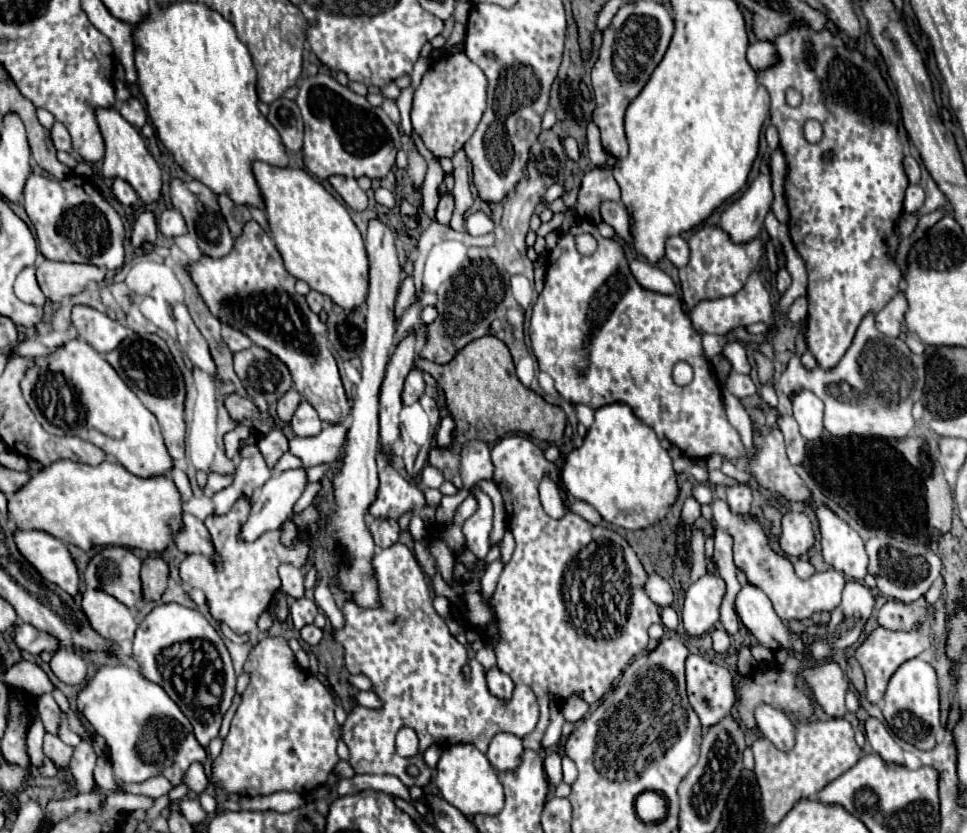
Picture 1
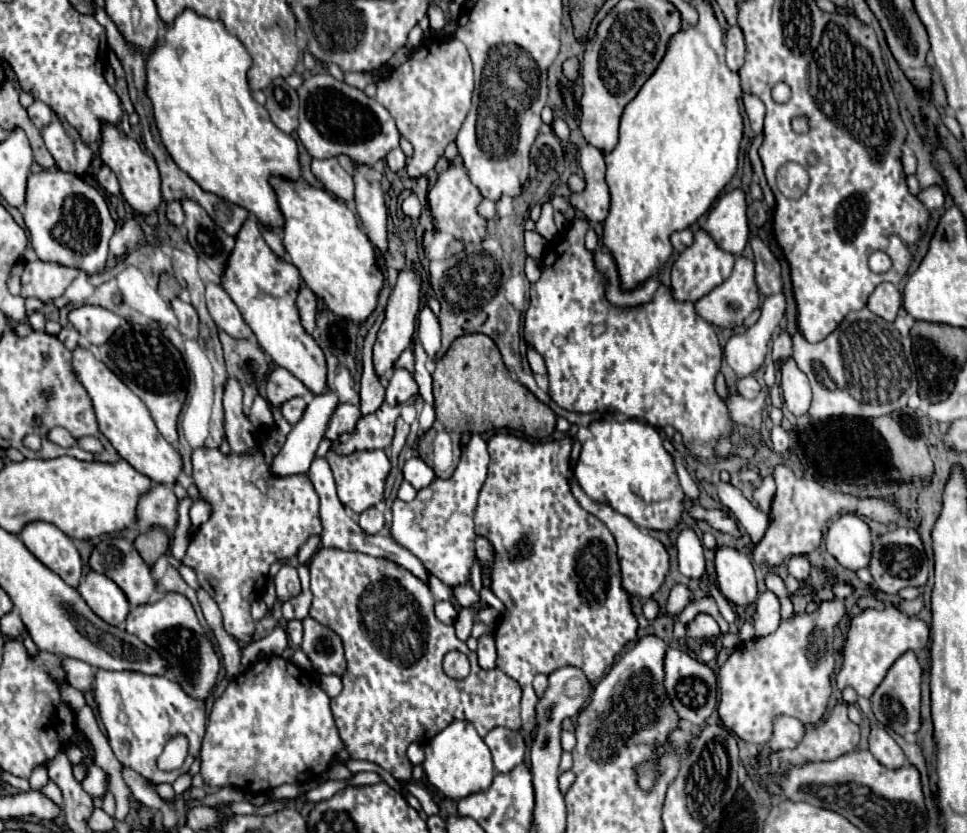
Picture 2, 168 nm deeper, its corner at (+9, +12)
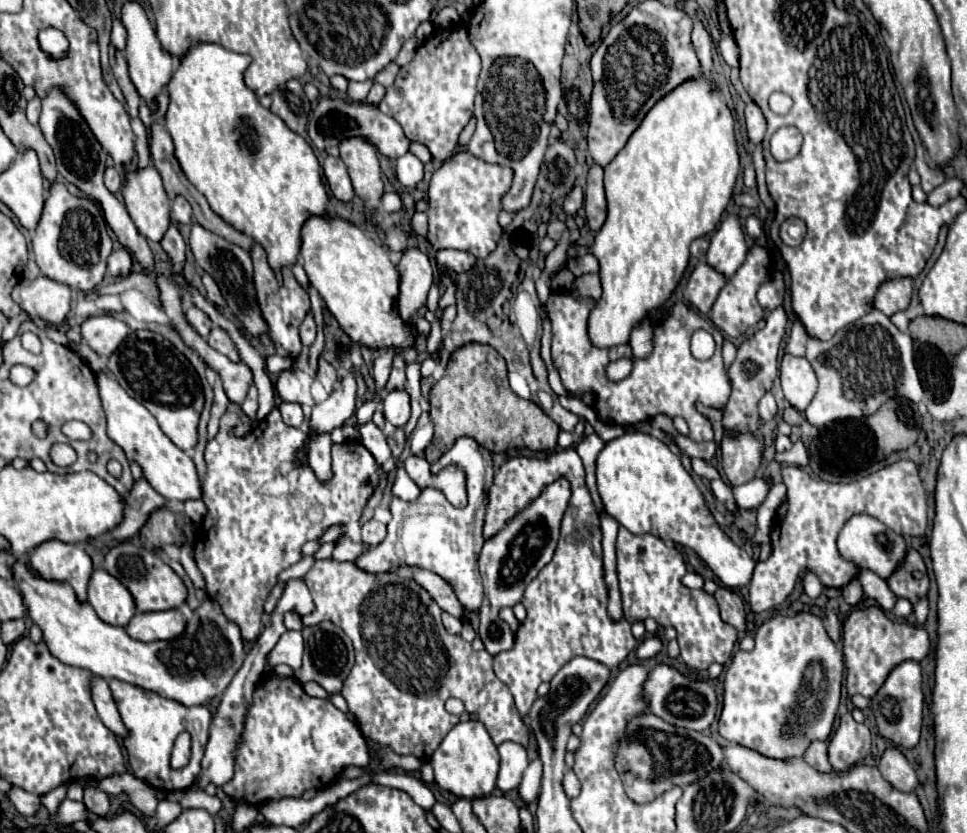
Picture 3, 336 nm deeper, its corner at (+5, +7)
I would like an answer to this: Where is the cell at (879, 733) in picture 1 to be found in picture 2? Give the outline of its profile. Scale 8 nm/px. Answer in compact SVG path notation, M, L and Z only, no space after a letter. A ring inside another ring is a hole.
M871 726L869 732L869 752L887 768L901 768L905 764L905 754L899 744L881 726Z

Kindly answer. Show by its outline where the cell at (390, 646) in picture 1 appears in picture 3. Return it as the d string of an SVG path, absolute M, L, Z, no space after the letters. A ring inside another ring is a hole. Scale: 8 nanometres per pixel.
M333 559L317 561L307 573L305 583L313 595L315 611L301 619L303 625L307 627L321 621L331 621L339 625L353 641L357 661L345 679L341 695L355 713L363 737L387 745L399 755L413 755L421 761L429 761L451 727L455 727L459 721L477 719L487 727L495 745L513 741L527 747L529 729L515 709L515 701L511 701L507 685L495 677L491 665L493 657L485 649L473 651L471 643L463 641L461 635L447 633L441 623L441 607L419 583L409 577L399 577L397 573L363 573L353 563L339 563ZM449 697L461 699L467 715L449 715L445 711L445 701Z

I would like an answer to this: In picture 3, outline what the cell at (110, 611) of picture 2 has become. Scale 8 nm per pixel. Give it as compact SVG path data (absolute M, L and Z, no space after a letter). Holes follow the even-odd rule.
M97 569L89 581L89 599L95 613L109 625L125 627L137 613L129 589L105 569Z

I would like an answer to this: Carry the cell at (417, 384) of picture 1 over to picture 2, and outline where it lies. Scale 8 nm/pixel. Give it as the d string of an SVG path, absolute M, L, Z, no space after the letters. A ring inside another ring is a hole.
M397 368L397 370L393 370L393 376L387 384L385 402L389 406L397 406L397 404L413 398L417 392L419 392L419 388L417 388L417 382L415 382L413 374L407 372L405 368Z

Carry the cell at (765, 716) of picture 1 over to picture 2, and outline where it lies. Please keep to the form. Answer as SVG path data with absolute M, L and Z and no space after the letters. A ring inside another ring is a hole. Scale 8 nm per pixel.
M775 716L773 718L773 734L767 746L771 750L783 750L783 748L795 748L795 744L803 738L805 726L791 716Z

